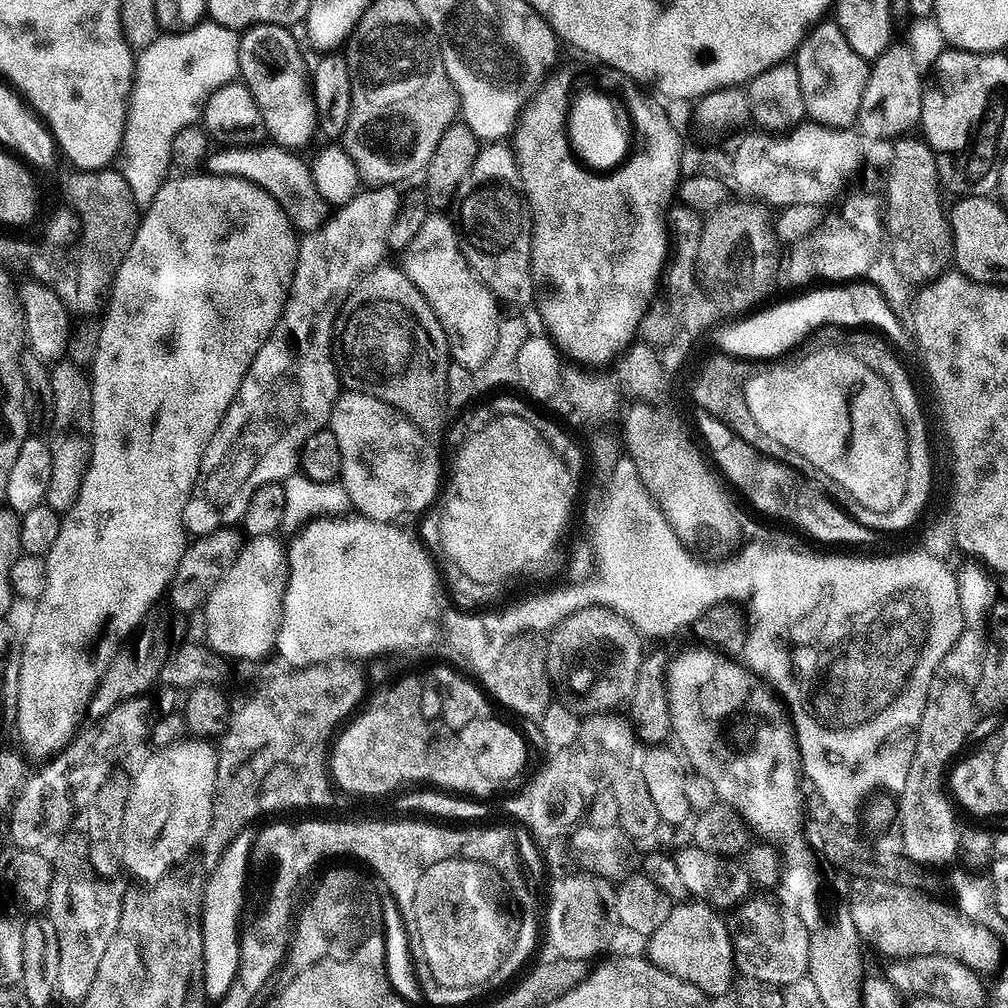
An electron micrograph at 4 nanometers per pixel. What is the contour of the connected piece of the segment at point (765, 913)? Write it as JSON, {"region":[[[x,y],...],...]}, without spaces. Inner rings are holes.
{"region":[[[756,895],[739,904],[730,928],[736,972],[745,979],[762,981],[776,987],[805,979],[809,966],[809,931],[800,918],[785,912],[777,899]]]}

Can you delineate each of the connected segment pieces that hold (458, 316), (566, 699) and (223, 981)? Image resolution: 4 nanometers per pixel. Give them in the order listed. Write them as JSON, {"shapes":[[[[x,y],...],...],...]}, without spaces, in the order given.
{"shapes":[[[[430,214],[422,228],[402,249],[405,274],[418,286],[426,302],[434,310],[442,330],[448,335],[448,355],[455,363],[475,370],[482,367],[494,352],[502,308],[490,289],[472,273],[460,249],[455,223],[444,214]]],[[[589,604],[551,629],[548,678],[559,699],[577,714],[606,714],[631,697],[646,655],[639,630],[603,604]]],[[[246,827],[234,837],[227,846],[224,853],[220,855],[211,871],[207,873],[204,881],[204,899],[200,912],[200,931],[202,932],[202,954],[204,955],[204,967],[202,969],[202,980],[204,976],[204,992],[218,1002],[230,990],[230,986],[236,977],[238,970],[238,958],[240,957],[240,913],[244,907],[246,885],[248,883],[248,855],[252,853],[252,841],[254,839],[253,829]]]]}

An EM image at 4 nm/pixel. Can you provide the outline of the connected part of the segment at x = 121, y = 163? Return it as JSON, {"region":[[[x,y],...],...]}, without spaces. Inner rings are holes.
{"region":[[[201,22],[185,32],[161,34],[154,42],[150,42],[150,46],[139,49],[134,60],[132,92],[128,96],[128,117],[124,123],[124,137],[118,157],[118,171],[126,178],[126,182],[130,182],[137,209],[143,210],[150,202],[154,202],[154,194],[158,194],[169,175],[172,168],[170,146],[174,146],[174,137],[182,130],[193,127],[203,117],[206,102],[210,94],[214,94],[214,90],[233,83],[239,77],[239,45],[240,32],[237,29]]]}

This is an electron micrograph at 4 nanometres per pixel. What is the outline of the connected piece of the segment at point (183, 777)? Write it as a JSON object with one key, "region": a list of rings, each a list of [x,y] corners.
{"region":[[[185,738],[180,743],[153,751],[140,764],[136,776],[131,777],[126,802],[126,818],[122,818],[120,858],[125,873],[137,876],[137,881],[158,881],[167,872],[168,861],[177,861],[189,844],[199,839],[208,825],[209,797],[211,795],[212,767],[216,761],[216,748],[200,738]]]}

